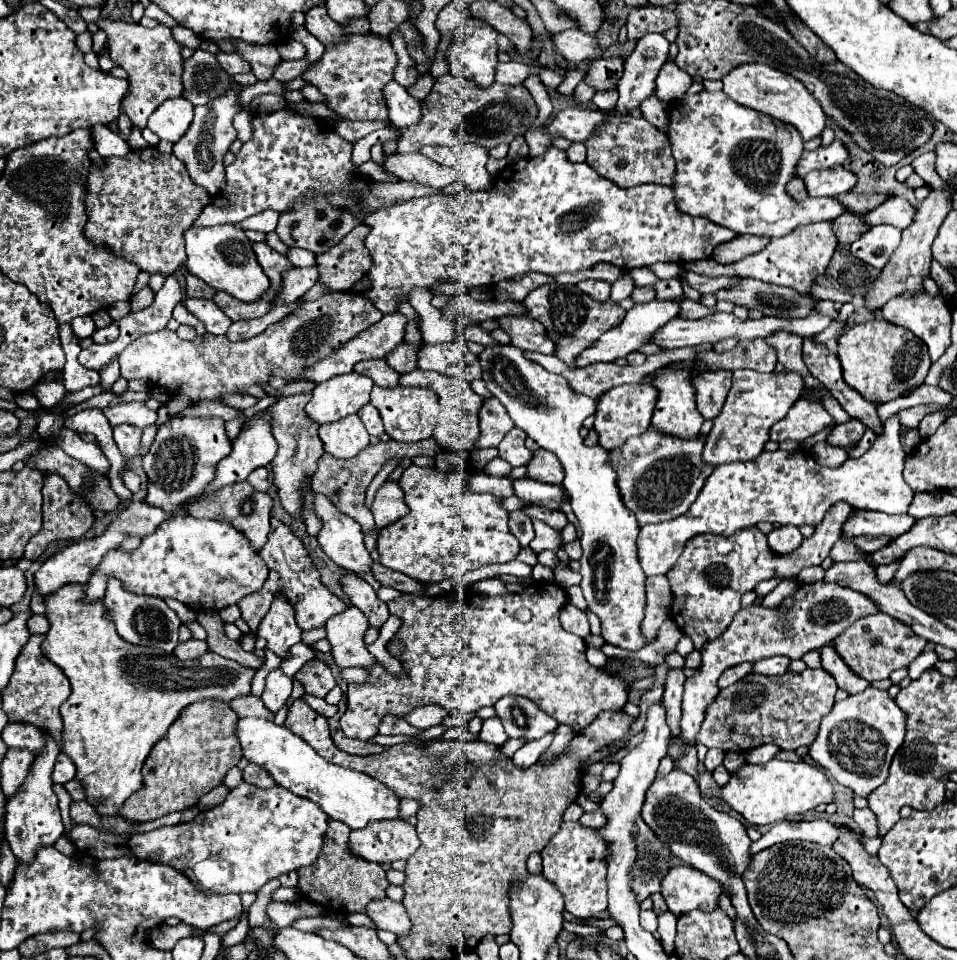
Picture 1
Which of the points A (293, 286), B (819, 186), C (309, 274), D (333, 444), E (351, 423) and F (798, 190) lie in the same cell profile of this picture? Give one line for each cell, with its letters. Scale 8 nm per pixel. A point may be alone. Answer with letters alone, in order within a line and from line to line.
A C
B
D E
F

